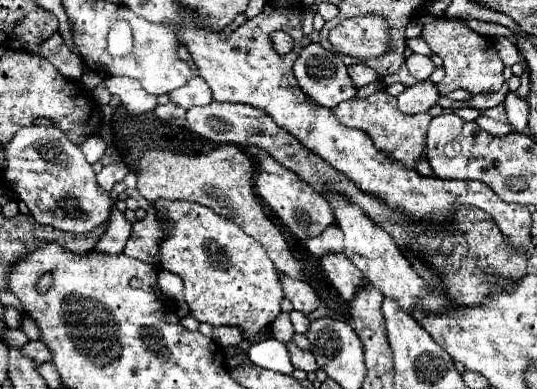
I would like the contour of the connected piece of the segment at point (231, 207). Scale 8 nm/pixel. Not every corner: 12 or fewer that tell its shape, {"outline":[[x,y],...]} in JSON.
{"outline":[[235,145],[187,157],[147,151],[137,191],[193,201],[257,239],[281,275],[303,281],[253,193],[255,163]]}

